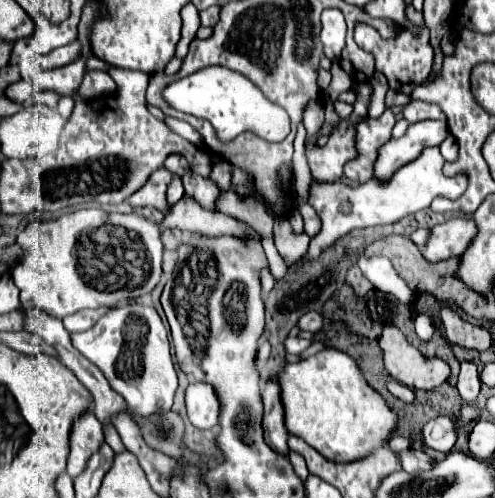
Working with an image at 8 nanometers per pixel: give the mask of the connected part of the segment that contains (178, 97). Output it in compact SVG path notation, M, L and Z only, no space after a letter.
M222 65L204 67L180 81L170 83L164 89L164 99L184 113L210 121L222 143L232 141L242 131L252 131L268 141L282 141L290 133L290 119L286 111L268 101L262 91L242 73L236 73Z

